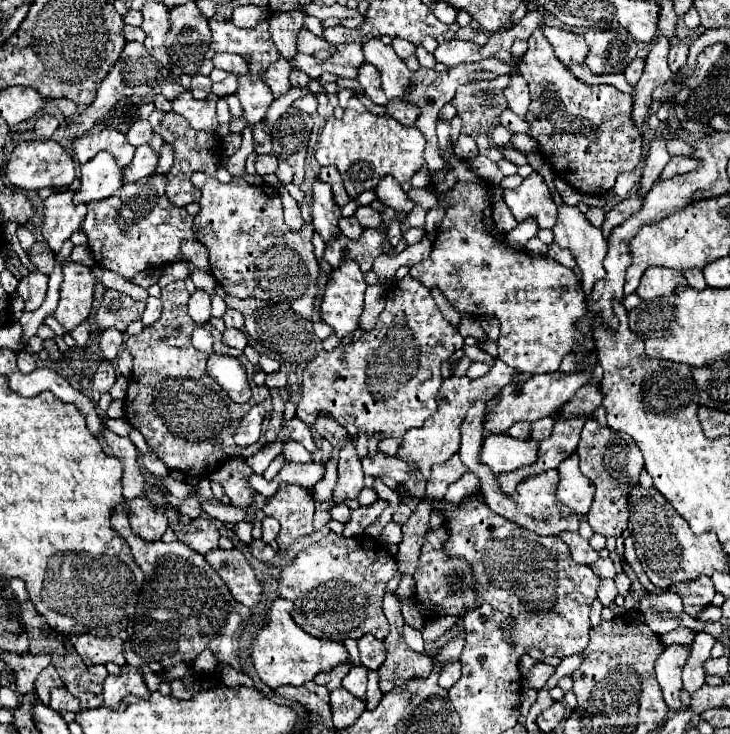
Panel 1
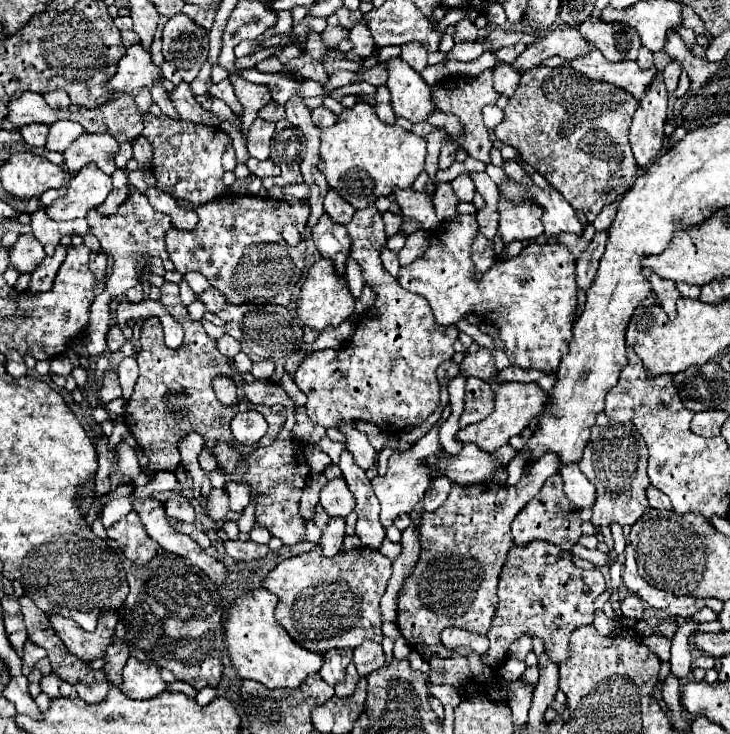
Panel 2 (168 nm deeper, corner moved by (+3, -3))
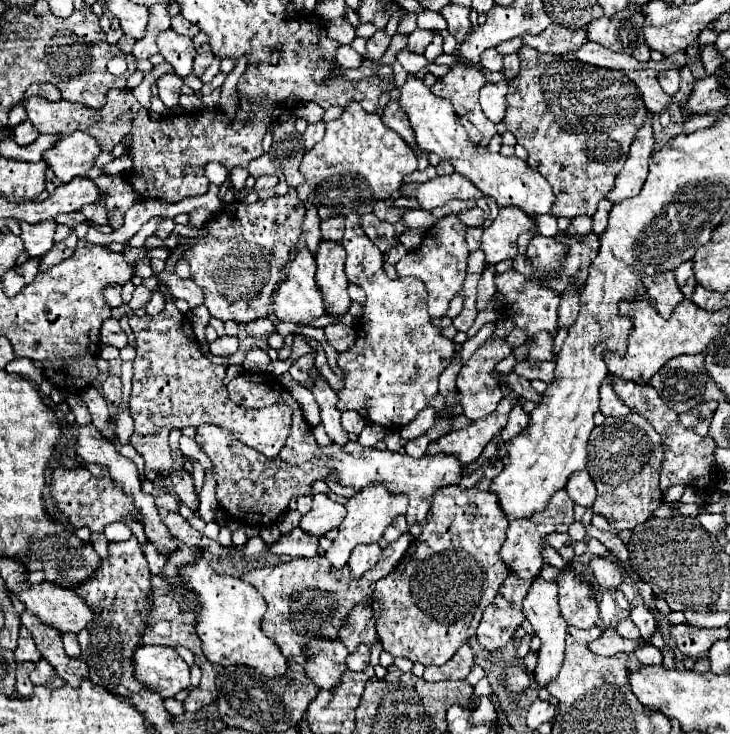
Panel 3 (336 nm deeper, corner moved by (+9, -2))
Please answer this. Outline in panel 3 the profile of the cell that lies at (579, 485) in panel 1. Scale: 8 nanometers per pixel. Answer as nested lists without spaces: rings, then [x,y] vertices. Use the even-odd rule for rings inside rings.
[[[580,470],[580,472],[572,474],[572,478],[568,480],[568,486],[566,486],[566,492],[576,504],[590,508],[596,498],[596,488],[594,488],[592,478],[588,476],[588,470]]]

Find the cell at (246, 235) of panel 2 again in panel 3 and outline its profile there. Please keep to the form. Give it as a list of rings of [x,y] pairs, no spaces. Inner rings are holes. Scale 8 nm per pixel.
[[[290,188],[286,196],[272,196],[254,204],[238,200],[224,204],[202,226],[204,236],[178,236],[178,248],[184,246],[180,260],[188,260],[190,278],[204,290],[204,304],[214,318],[248,322],[270,312],[282,272],[296,254],[302,218],[304,202]]]

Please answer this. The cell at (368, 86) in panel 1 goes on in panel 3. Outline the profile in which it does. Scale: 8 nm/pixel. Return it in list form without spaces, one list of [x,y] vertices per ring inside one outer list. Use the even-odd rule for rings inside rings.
[[[390,100],[390,102],[386,104],[384,114],[382,114],[382,122],[384,122],[384,126],[392,128],[394,132],[398,132],[398,134],[400,134],[400,136],[410,144],[410,146],[416,144],[414,134],[412,134],[412,128],[410,128],[410,124],[408,124],[408,118],[406,118],[404,112],[400,112],[398,102]]]

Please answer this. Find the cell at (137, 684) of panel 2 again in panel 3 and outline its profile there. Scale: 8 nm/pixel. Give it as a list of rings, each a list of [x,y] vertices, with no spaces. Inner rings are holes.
[[[140,646],[132,654],[132,662],[132,670],[138,682],[142,682],[142,686],[146,686],[148,690],[156,690],[162,698],[172,698],[174,694],[190,686],[190,668],[170,646]]]

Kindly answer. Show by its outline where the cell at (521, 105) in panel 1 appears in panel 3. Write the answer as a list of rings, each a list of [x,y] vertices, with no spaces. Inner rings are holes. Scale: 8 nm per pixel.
[[[494,48],[484,50],[484,54],[480,56],[480,62],[482,62],[482,66],[488,68],[490,72],[498,72],[498,70],[502,70],[502,56],[500,56]]]

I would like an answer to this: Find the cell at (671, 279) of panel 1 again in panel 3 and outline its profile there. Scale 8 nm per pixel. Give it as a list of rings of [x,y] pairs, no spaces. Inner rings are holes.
[[[662,272],[662,274],[656,274],[656,276],[648,276],[648,278],[644,278],[644,286],[646,286],[648,294],[654,298],[656,310],[666,320],[670,318],[674,306],[684,300],[680,288],[676,286],[676,280],[674,280],[672,272]]]

